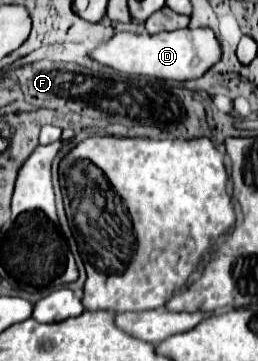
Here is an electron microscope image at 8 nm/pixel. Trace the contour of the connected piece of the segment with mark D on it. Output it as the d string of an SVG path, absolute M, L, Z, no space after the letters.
M178 29L172 33L116 33L108 43L100 45L92 57L112 67L120 73L128 75L150 75L164 81L190 81L202 77L212 65L216 65L222 57L222 47L212 29Z

